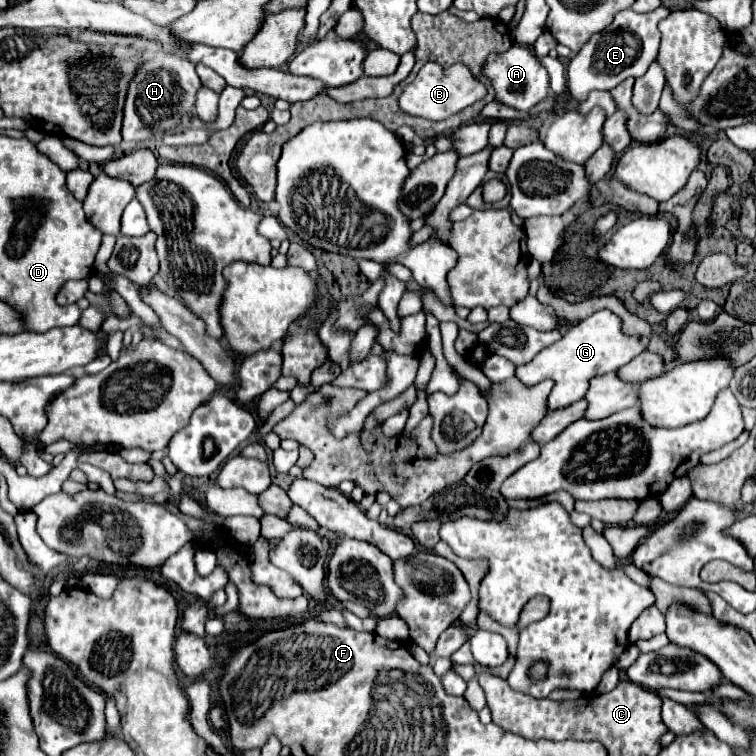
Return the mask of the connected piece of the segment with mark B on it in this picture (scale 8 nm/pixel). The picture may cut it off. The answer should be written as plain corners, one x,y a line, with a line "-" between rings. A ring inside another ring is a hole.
428,62
418,72
416,80
412,84
408,84
406,90
402,92
400,108
412,116
422,116
428,120
444,120
484,96
486,96
484,84
480,84
464,64
454,64
450,68
442,68
438,64

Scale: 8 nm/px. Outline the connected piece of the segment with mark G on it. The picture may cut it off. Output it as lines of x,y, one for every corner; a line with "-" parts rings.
600,310
586,320
574,324
558,342
544,348
534,360
516,366
516,378
526,384
534,386
546,378
554,380
554,388
548,396
548,410
566,408
568,404
574,404
576,400
584,398
584,392
588,390
588,380
594,376
602,376
606,372
614,372
616,368
628,364
632,356
638,356
648,346
648,340
636,338
636,336
624,336
620,332
620,318
616,318
608,310

